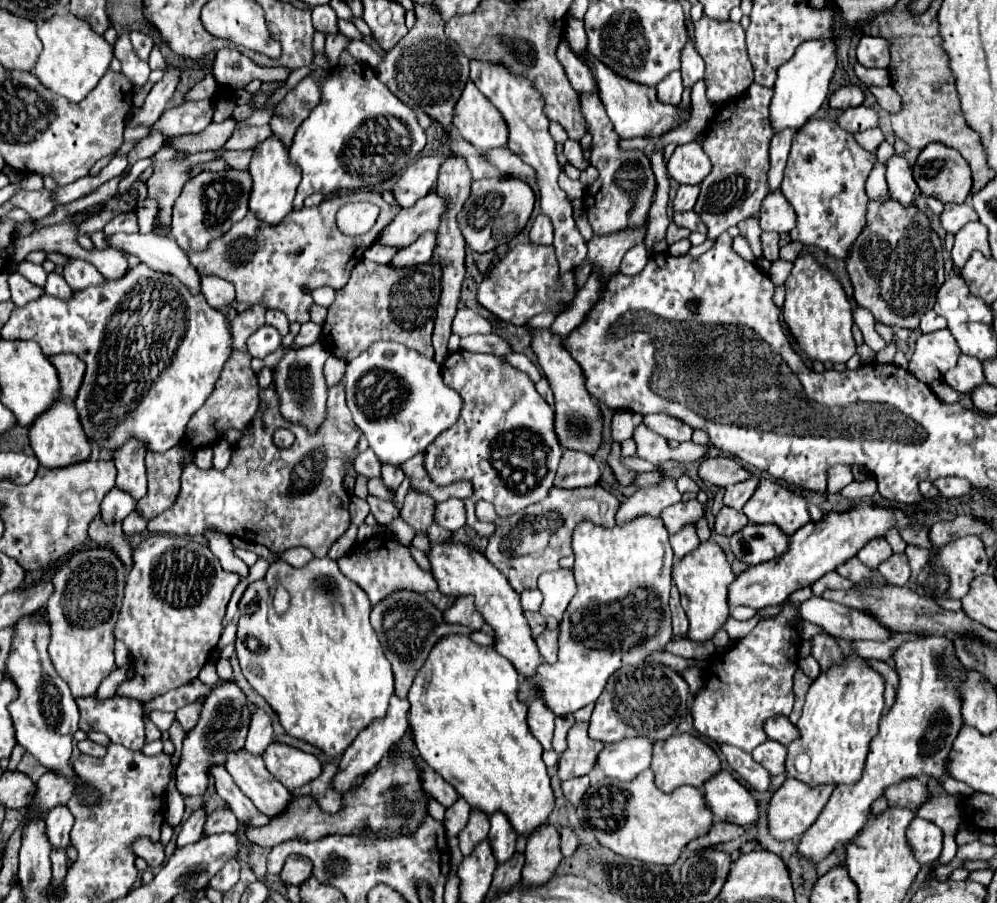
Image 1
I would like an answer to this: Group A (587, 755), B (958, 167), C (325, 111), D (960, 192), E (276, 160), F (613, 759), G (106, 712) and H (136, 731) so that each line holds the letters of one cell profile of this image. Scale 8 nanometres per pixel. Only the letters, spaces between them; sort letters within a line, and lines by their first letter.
A
B D
C
E
F
G H

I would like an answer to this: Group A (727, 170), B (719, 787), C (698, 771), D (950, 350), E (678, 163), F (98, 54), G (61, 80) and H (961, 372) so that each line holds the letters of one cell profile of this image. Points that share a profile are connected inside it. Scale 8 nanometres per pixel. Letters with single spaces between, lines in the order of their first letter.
A
B
C
D
E
F G
H

